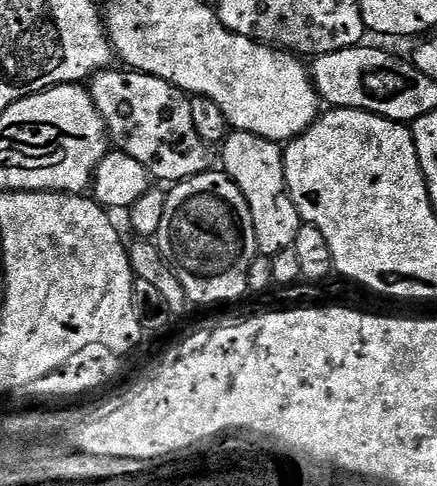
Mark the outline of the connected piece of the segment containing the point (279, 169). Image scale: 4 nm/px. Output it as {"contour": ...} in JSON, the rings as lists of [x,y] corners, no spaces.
{"contour":[[[233,130],[224,140],[222,150],[224,174],[231,177],[238,189],[242,189],[242,197],[246,197],[246,205],[250,205],[257,252],[261,256],[271,257],[290,249],[294,245],[294,237],[298,237],[302,220],[294,201],[288,195],[281,144],[254,133]]]}

